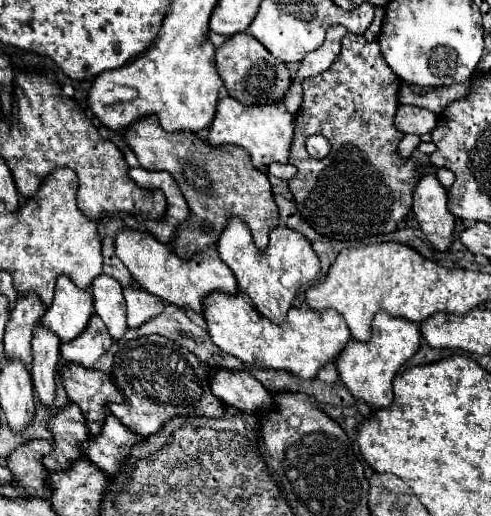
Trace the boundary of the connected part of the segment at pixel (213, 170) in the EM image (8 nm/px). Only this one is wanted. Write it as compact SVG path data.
M155 115L143 117L127 127L125 141L143 169L169 171L187 199L189 217L183 225L179 225L179 231L175 231L171 241L173 251L179 257L187 259L203 247L215 245L225 229L227 219L233 215L241 217L249 225L253 241L259 249L267 247L269 231L279 225L279 211L273 201L267 175L251 165L251 157L247 157L245 149L239 149L237 145L207 145L207 141L201 141L191 131L167 133Z

